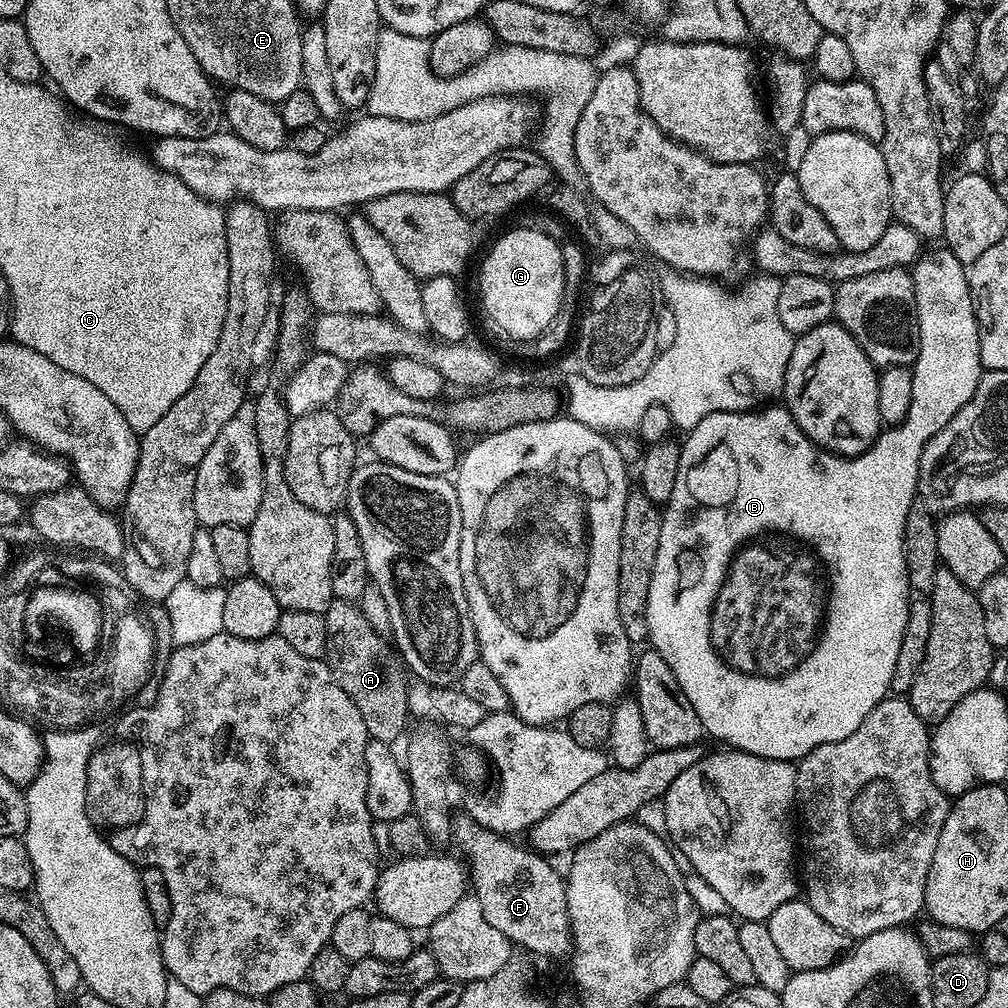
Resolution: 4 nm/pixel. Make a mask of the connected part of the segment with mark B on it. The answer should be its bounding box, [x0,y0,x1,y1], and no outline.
[648,246,982,762]

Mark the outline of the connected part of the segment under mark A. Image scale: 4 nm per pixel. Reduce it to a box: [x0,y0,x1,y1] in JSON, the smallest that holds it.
[323,599,410,744]

